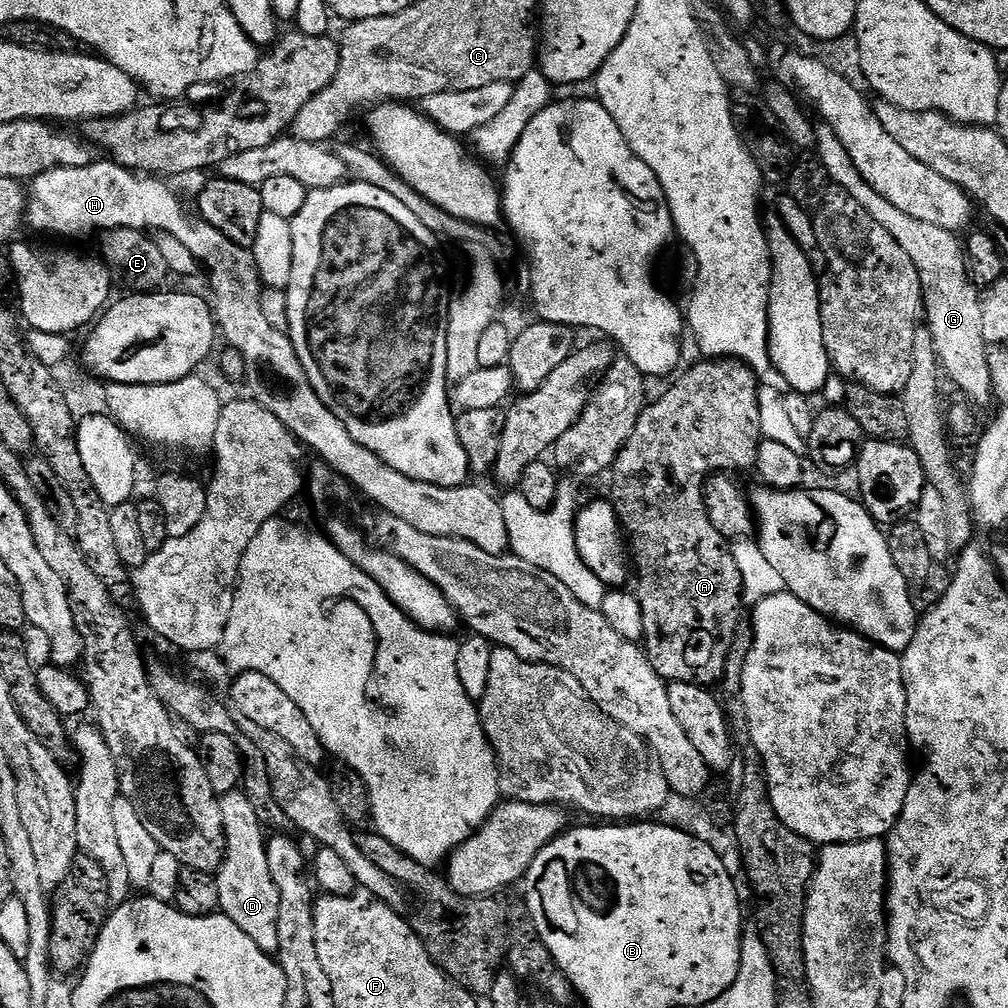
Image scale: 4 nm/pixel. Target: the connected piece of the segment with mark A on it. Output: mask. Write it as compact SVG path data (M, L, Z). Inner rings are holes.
M704 358L701 361L701 364L696 364L693 368L686 369L687 367L685 367L671 381L673 384L653 404L652 401L645 403L642 414L638 418L638 426L634 426L634 434L630 434L626 446L622 446L618 458L611 466L612 493L610 493L610 499L620 519L620 526L624 530L626 544L630 549L630 560L634 565L634 584L636 580L634 595L641 606L642 626L644 627L642 647L648 653L650 666L654 666L654 670L666 682L686 682L687 684L713 686L712 684L718 683L717 685L719 685L725 679L724 667L732 649L734 634L738 630L738 622L742 619L740 608L745 607L745 602L744 591L742 590L742 574L738 574L738 562L734 562L734 554L729 541L725 540L722 534L718 534L718 530L714 530L714 526L710 526L710 518L706 518L704 482L713 474L736 474L732 472L744 472L747 468L748 471L755 469L762 439L760 431L761 385L756 384L758 376L757 373L752 371L752 367L740 360Z

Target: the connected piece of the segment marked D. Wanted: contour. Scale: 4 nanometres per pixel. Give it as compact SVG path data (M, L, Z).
M243 790L227 793L220 801L222 810L222 826L226 834L226 850L224 861L220 863L220 871L215 873L220 899L219 911L246 934L246 938L253 940L264 952L275 954L278 950L278 889L274 886L274 878L270 878L270 866L266 863L266 829L260 823L258 814L254 814L254 806L246 798Z

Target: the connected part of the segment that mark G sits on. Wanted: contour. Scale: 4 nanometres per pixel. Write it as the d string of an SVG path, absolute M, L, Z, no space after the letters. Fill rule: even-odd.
M821 123L816 129L815 155L826 166L829 181L839 191L845 192L906 254L910 254L910 262L918 270L920 285L924 291L923 315L928 315L926 327L932 336L936 357L940 360L943 375L957 384L959 391L972 401L973 405L989 403L992 395L990 386L990 368L986 366L986 358L990 345L982 338L982 306L980 305L981 289L970 278L968 273L968 257L961 237L950 230L942 230L942 226L933 226L931 222L921 222L918 218L910 218L903 210L898 210L878 194L870 186L862 174L858 174L858 166L850 162L850 154L846 154L846 146L838 142L838 134L830 130L830 126Z

